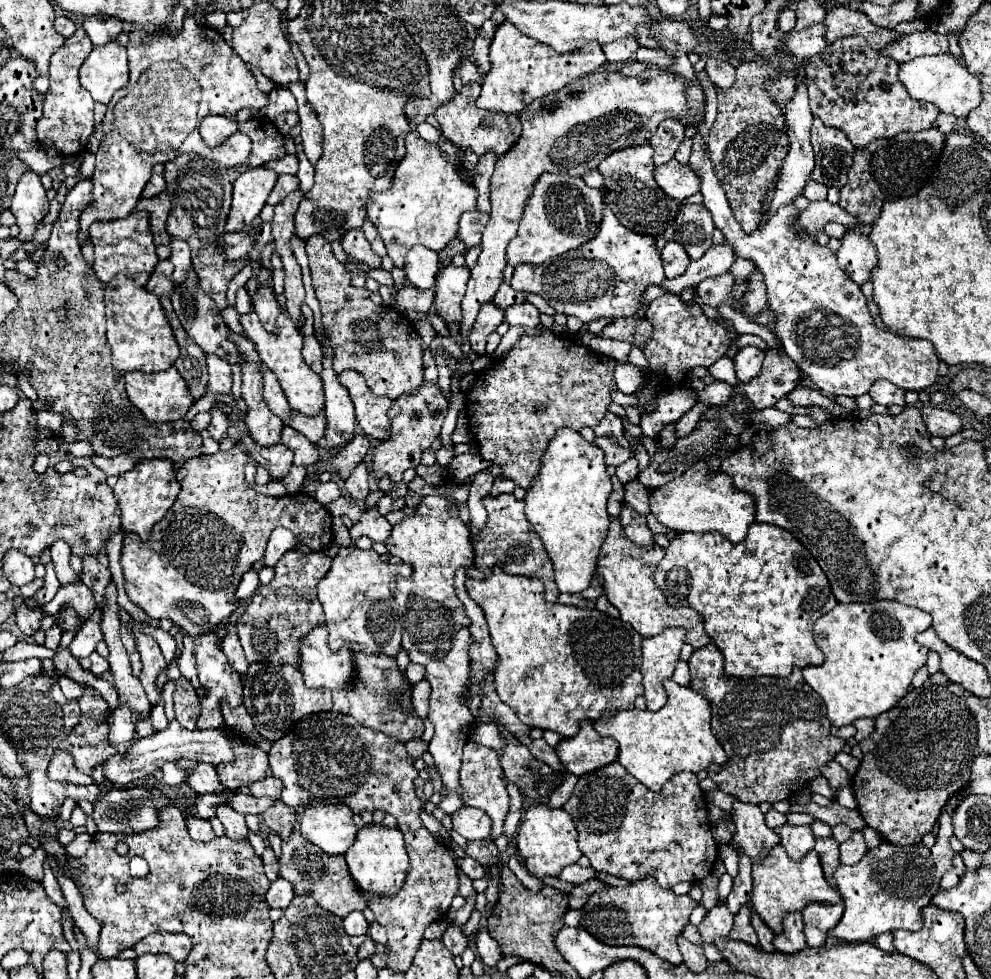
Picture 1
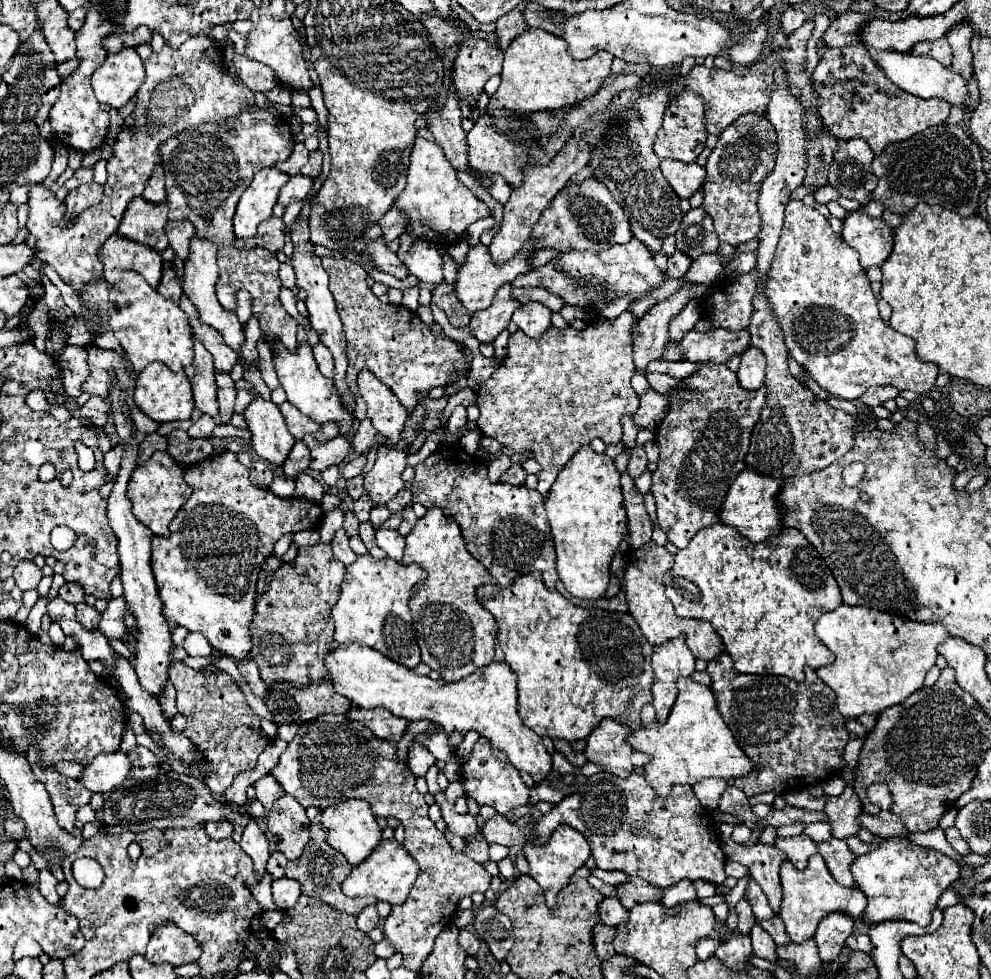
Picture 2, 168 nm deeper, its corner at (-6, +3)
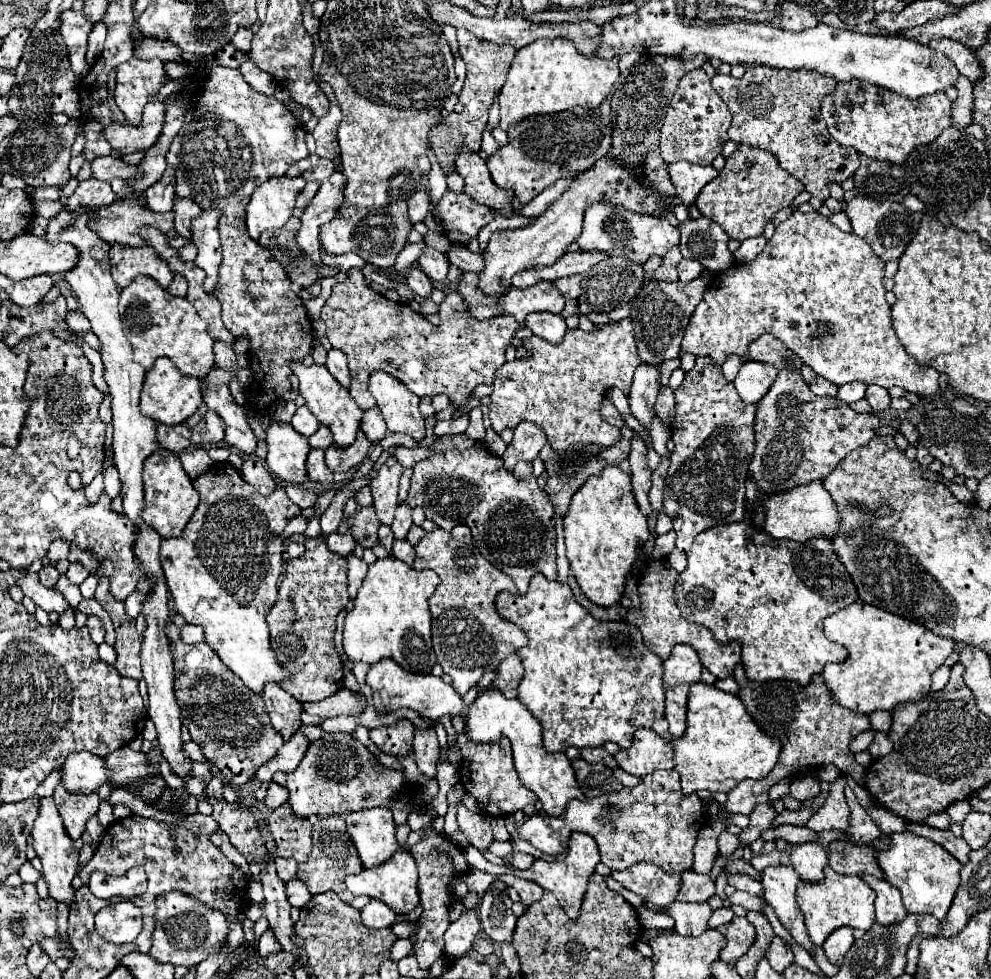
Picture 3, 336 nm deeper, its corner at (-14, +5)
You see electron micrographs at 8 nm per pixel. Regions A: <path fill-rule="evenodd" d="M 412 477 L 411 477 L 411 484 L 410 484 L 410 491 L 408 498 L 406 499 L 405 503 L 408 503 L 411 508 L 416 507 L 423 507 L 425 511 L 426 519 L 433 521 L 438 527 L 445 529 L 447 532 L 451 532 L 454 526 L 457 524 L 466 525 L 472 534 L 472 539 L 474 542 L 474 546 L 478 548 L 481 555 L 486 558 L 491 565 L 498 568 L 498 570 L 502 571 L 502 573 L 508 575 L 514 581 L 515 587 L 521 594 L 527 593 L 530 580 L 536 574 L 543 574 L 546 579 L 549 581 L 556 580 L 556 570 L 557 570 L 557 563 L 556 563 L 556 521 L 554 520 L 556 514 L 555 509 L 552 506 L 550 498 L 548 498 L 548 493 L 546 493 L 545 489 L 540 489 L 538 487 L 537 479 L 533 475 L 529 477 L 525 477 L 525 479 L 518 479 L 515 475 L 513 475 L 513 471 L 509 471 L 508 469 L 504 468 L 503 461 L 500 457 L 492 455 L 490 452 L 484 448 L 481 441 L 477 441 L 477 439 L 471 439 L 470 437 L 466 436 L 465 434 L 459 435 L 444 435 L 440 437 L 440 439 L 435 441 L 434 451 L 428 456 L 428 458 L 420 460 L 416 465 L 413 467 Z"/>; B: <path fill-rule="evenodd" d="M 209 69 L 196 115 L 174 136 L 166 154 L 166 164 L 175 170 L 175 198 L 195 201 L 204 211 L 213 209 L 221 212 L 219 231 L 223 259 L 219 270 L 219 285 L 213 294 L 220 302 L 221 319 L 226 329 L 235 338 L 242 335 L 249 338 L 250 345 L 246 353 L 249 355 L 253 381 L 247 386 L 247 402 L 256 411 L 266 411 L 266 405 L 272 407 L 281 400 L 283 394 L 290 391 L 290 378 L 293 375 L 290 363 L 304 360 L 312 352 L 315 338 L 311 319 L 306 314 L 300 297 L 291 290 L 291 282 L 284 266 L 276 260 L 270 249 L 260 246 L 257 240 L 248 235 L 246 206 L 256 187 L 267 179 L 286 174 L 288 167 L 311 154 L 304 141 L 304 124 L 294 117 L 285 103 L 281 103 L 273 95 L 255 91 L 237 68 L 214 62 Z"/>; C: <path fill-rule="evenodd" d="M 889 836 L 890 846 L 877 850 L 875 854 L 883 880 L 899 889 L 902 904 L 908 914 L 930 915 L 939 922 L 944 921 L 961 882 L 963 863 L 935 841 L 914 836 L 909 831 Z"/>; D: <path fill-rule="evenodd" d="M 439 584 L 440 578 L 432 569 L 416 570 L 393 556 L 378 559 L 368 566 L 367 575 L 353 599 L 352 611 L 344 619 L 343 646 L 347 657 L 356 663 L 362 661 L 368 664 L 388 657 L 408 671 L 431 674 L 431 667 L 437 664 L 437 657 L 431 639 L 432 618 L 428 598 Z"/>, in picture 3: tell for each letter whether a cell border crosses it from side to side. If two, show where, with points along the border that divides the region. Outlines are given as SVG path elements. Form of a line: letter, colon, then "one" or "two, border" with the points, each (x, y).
A: one
B: one
C: one
D: one

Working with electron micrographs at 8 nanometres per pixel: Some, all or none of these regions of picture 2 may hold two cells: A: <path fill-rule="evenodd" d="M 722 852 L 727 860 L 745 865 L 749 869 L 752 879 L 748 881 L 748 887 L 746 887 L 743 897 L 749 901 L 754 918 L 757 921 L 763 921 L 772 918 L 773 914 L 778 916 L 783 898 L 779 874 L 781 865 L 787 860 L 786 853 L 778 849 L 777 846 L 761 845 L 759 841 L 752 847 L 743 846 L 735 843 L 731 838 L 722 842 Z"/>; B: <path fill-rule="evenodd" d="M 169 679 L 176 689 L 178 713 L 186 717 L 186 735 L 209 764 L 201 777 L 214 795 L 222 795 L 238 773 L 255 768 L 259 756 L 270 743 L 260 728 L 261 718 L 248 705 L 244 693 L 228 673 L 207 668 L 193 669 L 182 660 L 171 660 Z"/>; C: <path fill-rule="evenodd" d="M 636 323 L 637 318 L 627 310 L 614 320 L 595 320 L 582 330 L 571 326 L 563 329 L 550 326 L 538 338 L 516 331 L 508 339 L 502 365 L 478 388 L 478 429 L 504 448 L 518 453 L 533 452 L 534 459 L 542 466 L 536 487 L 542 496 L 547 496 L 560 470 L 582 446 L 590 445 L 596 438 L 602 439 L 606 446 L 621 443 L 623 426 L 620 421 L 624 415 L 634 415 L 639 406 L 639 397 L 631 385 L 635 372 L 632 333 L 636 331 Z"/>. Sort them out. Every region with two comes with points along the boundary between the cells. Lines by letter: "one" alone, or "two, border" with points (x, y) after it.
A: two, border (753, 878), (765, 895), (774, 913)
B: one
C: one

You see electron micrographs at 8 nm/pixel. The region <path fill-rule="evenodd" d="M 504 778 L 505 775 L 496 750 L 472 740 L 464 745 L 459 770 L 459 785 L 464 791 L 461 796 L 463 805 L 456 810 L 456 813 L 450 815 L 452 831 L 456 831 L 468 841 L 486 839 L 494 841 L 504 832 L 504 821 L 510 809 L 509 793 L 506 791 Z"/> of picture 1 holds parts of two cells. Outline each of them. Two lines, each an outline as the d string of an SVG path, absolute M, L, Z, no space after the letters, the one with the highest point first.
M472 740L464 745L461 760L461 768L459 770L459 785L464 791L461 799L465 806L482 809L490 818L492 824L490 829L490 841L496 840L500 834L504 832L503 826L505 818L509 813L509 793L506 791L506 783L504 782L502 765L500 765L498 753L488 746L482 746Z
M462 805L450 818L452 831L468 841L489 839L492 822L482 809Z

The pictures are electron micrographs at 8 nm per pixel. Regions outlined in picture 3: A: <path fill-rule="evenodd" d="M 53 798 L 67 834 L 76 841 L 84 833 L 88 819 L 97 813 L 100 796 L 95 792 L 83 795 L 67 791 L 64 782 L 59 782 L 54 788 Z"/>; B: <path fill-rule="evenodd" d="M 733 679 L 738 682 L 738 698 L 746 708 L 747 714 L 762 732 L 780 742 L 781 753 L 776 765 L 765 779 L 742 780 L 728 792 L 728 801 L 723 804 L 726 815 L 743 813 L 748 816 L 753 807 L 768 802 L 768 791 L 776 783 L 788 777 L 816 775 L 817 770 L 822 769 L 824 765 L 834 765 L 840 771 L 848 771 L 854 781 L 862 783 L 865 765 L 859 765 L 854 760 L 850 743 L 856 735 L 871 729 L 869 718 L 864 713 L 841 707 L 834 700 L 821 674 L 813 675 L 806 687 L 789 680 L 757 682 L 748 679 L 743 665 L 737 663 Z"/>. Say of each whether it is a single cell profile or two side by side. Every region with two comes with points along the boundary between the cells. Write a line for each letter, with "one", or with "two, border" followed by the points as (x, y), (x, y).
A: one
B: one

